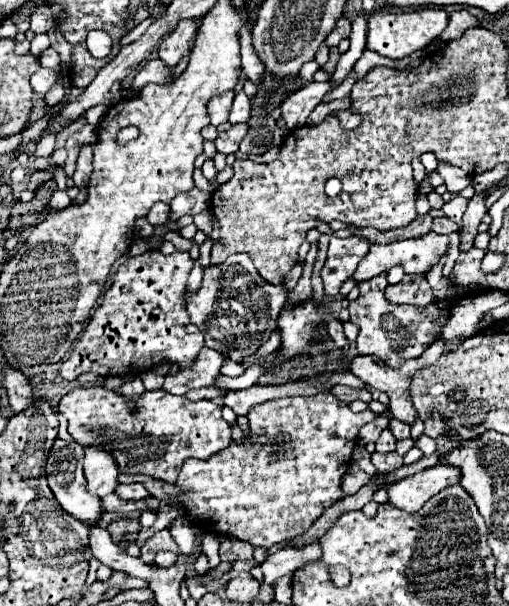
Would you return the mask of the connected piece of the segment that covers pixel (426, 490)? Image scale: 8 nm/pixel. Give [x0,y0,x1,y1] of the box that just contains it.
[387,466,461,512]

